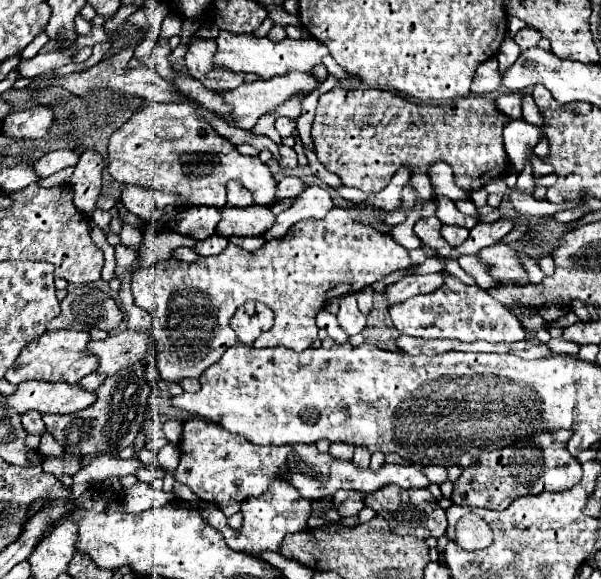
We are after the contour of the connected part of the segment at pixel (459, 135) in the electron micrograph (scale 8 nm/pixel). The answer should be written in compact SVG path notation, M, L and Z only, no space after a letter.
M335 87L319 97L317 115L311 127L311 139L317 149L317 159L333 173L339 175L345 187L357 187L365 193L381 191L389 185L395 171L407 167L409 171L421 169L429 173L431 165L445 161L451 165L455 185L467 193L481 189L491 179L507 173L507 155L503 149L503 125L507 115L495 111L495 105L487 97L463 97L451 105L417 105L391 91L379 91L369 87Z

